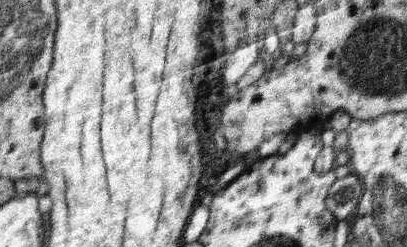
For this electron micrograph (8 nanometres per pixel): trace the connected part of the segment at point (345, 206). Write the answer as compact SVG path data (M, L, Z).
M355 174L339 178L331 186L330 195L327 196L326 206L335 217L345 220L345 217L357 207L363 195L362 180Z

